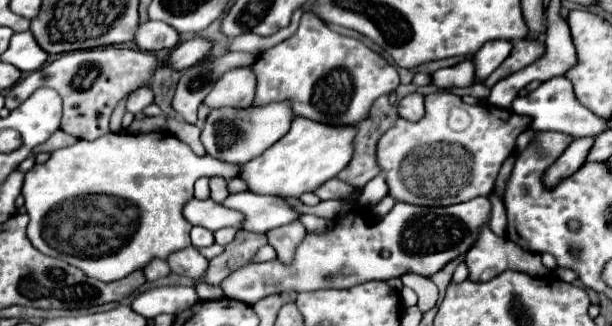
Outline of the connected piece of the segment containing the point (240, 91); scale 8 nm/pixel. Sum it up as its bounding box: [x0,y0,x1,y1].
[204,67,256,107]

